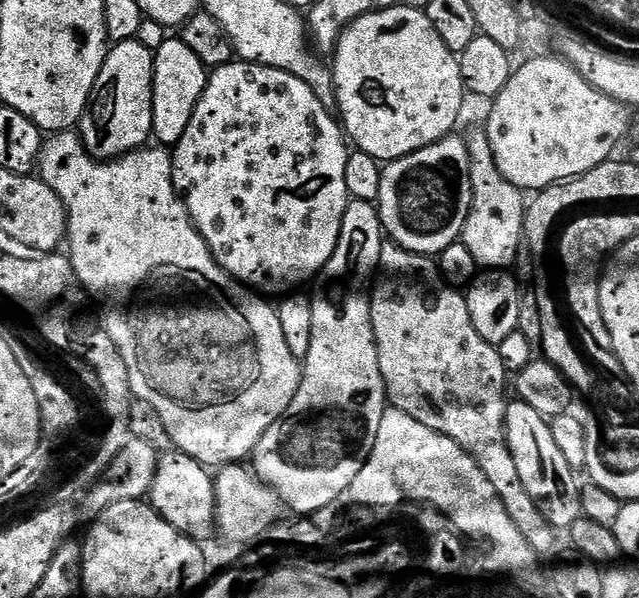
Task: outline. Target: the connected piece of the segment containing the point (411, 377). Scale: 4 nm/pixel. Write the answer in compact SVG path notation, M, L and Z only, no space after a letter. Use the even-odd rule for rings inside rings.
M385 243L381 246L379 276L372 286L369 302L375 347L379 351L379 371L383 371L388 404L403 411L403 415L411 415L415 423L423 423L423 427L454 441L480 467L483 475L487 475L487 483L495 487L495 495L499 495L507 515L511 515L511 523L515 523L515 527L519 527L519 535L527 539L527 547L531 547L531 551L541 559L555 556L558 530L549 525L523 487L518 468L508 450L505 434L507 372L503 359L498 346L487 343L487 339L475 331L471 311L467 311L465 293L450 286L432 256Z

